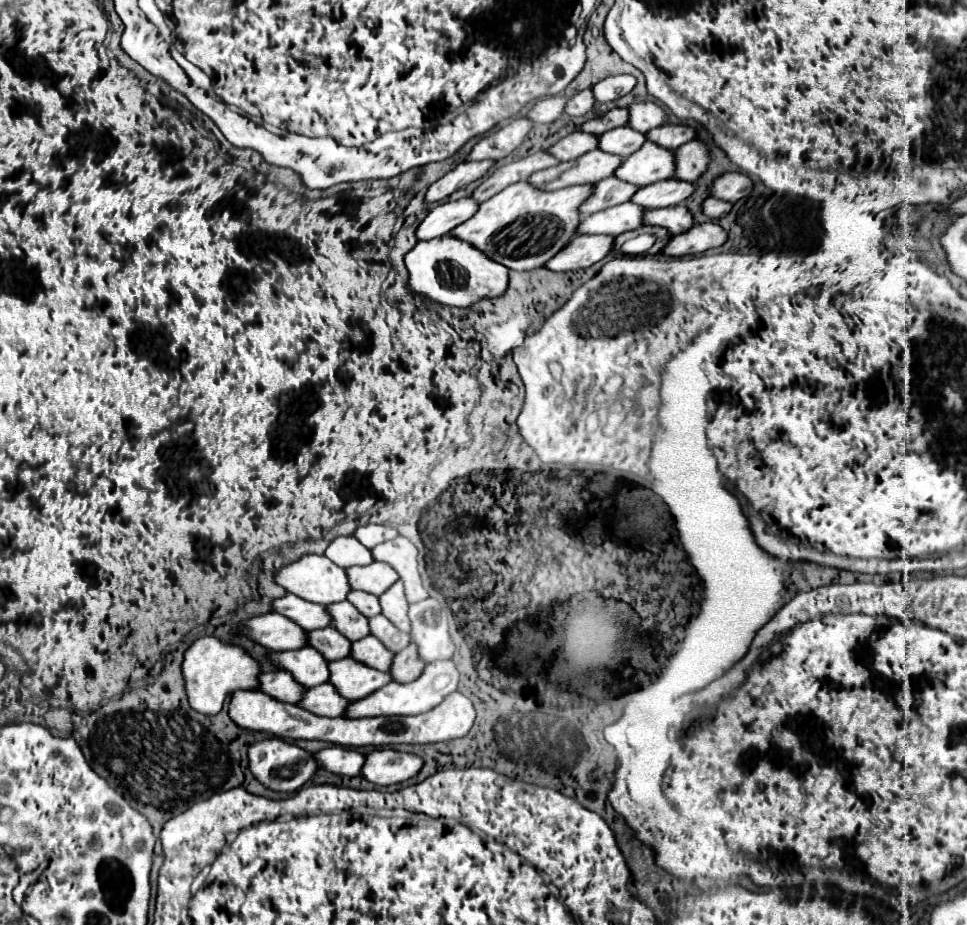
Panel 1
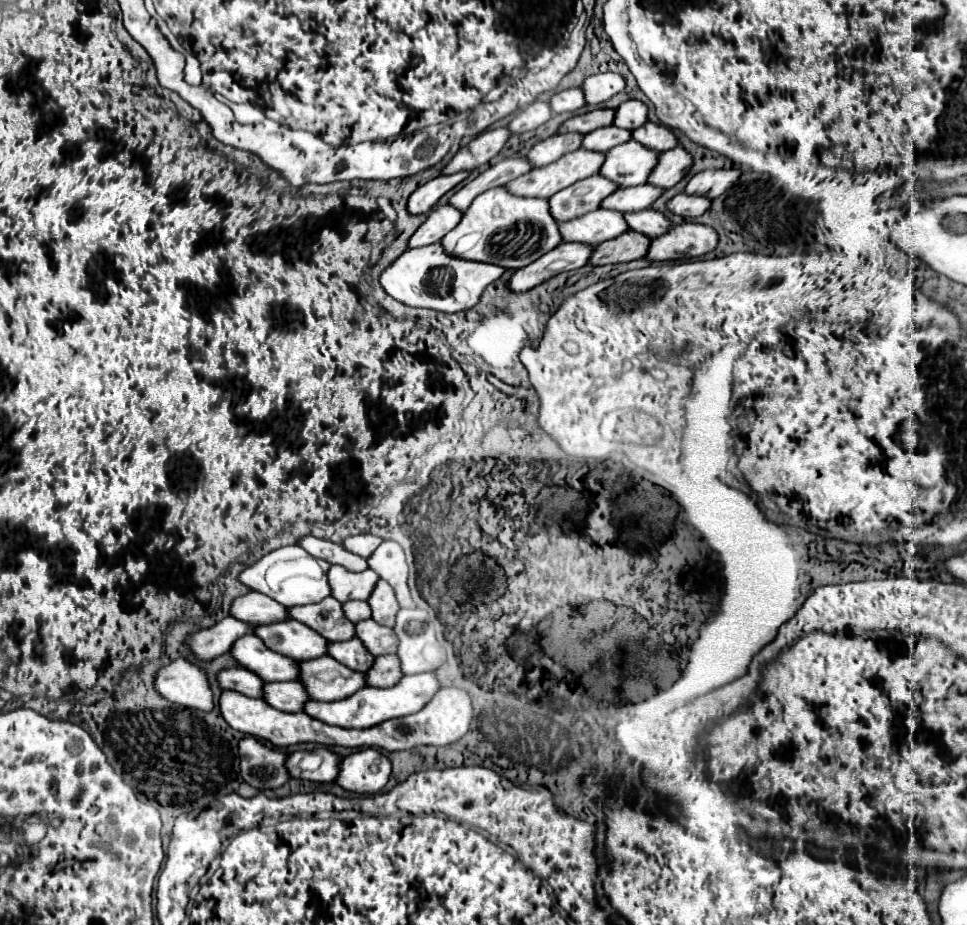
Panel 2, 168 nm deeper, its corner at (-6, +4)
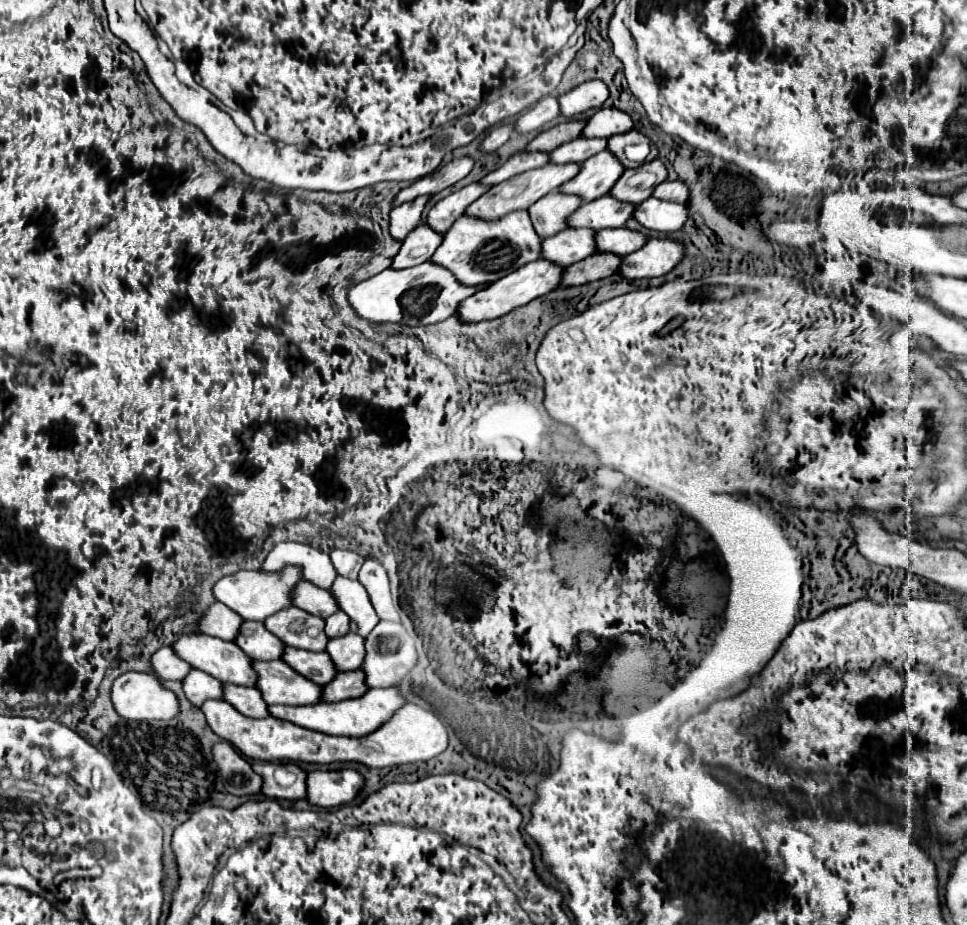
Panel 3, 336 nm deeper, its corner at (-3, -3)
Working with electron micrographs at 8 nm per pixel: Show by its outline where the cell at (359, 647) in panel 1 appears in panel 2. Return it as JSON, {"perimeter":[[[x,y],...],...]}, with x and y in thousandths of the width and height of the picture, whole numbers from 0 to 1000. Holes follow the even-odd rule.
{"perimeter":[[[370,690],[341,696],[339,707],[343,711],[347,711],[350,716],[354,716],[356,720],[372,724],[372,726],[378,726],[383,722],[383,718],[387,718],[387,714],[389,714],[387,709],[383,709],[383,705],[378,705],[378,698]]]}

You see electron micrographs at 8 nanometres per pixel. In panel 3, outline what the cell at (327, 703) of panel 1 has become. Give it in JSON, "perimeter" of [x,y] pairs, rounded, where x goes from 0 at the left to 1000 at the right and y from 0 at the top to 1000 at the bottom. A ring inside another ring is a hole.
{"perimeter":[[[233,738],[231,741],[231,758],[239,760],[239,764],[243,764],[249,773],[255,773],[262,777],[278,775],[276,760],[272,758],[270,749],[264,743],[247,743],[247,741]]]}

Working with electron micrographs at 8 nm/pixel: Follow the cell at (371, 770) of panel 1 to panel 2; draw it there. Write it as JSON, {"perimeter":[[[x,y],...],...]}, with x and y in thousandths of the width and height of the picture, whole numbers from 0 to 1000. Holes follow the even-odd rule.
{"perimeter":[[[378,809],[358,817],[352,826],[347,845],[364,856],[389,858],[393,856],[405,837],[405,824],[389,809]]]}

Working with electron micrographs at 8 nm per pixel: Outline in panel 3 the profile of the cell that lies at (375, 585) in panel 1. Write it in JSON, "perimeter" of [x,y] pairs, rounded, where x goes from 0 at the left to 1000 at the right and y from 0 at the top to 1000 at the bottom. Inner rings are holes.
{"perimeter":[[[317,628],[309,630],[309,635],[305,635],[305,643],[301,648],[301,654],[309,656],[322,665],[330,665],[334,669],[338,669],[340,665],[351,661],[344,643],[338,637],[330,637]]]}

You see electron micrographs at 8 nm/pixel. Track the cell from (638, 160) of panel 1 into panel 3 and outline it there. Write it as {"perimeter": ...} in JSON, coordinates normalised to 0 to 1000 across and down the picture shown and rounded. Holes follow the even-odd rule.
{"perimeter":[[[622,163],[619,168],[605,172],[601,176],[599,189],[595,189],[590,198],[582,198],[578,206],[586,211],[599,211],[605,217],[613,217],[628,211],[642,187],[644,178],[630,163]]]}

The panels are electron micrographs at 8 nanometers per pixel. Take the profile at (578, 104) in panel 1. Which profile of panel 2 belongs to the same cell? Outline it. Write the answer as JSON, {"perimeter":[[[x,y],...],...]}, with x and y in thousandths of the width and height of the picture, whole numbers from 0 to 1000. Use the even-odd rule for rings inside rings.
{"perimeter":[[[589,95],[575,99],[569,108],[569,115],[573,121],[594,121],[606,115],[606,106],[602,104],[602,95]]]}

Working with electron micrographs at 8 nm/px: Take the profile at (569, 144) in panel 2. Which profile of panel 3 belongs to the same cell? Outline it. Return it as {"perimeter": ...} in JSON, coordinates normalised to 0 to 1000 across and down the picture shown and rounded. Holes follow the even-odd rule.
{"perimeter":[[[535,165],[535,168],[528,168],[516,183],[504,187],[495,198],[499,200],[514,200],[531,189],[537,189],[541,185],[547,185],[547,183],[555,183],[555,181],[562,181],[566,178],[566,165]]]}

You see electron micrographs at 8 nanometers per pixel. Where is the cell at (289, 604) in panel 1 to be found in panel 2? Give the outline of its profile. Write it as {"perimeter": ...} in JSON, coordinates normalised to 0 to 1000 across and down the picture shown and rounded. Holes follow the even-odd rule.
{"perimeter":[[[267,640],[244,646],[238,657],[238,664],[242,668],[259,675],[283,675],[283,670],[298,670],[300,666],[296,666],[296,662],[298,657],[292,657],[292,653]]]}

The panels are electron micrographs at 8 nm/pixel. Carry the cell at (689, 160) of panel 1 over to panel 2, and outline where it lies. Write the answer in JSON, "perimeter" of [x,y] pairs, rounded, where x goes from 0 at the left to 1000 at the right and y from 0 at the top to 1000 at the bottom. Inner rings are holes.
{"perimeter":[[[699,158],[693,164],[685,164],[680,179],[670,192],[670,199],[683,201],[683,203],[693,203],[701,199],[714,184],[716,179],[716,169],[711,166],[709,160]]]}

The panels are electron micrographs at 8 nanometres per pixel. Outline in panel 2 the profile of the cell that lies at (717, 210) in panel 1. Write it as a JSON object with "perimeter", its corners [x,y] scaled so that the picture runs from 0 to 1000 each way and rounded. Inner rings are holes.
{"perimeter":[[[701,210],[689,223],[691,223],[691,227],[695,227],[697,231],[703,231],[703,234],[726,234],[728,229],[734,227],[734,221],[736,221],[736,216],[732,216],[728,212]]]}

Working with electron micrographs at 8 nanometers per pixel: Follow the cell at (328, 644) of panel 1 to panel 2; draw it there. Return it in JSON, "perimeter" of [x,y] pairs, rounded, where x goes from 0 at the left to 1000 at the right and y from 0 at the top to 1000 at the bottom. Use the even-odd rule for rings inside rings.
{"perimeter":[[[304,670],[267,677],[265,688],[271,690],[279,703],[302,709],[306,714],[325,714],[329,709],[337,709],[337,701],[341,698],[341,694],[333,692],[329,683]]]}

